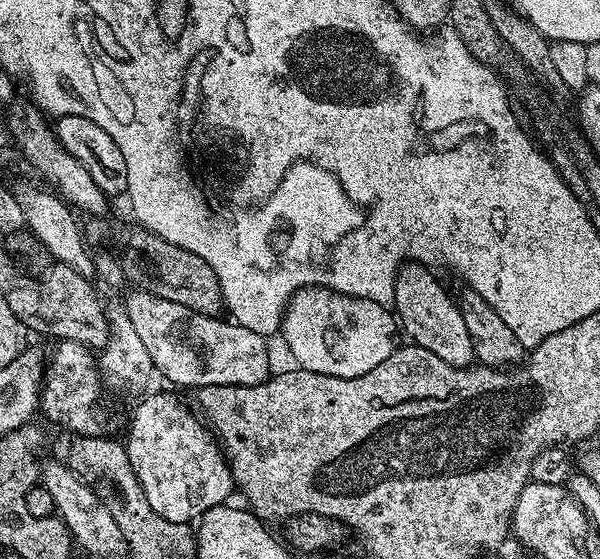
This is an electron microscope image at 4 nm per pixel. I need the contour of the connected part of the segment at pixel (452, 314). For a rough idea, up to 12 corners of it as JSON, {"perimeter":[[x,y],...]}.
{"perimeter":[[400,264],[393,313],[414,344],[462,369],[475,361],[456,298]]}

